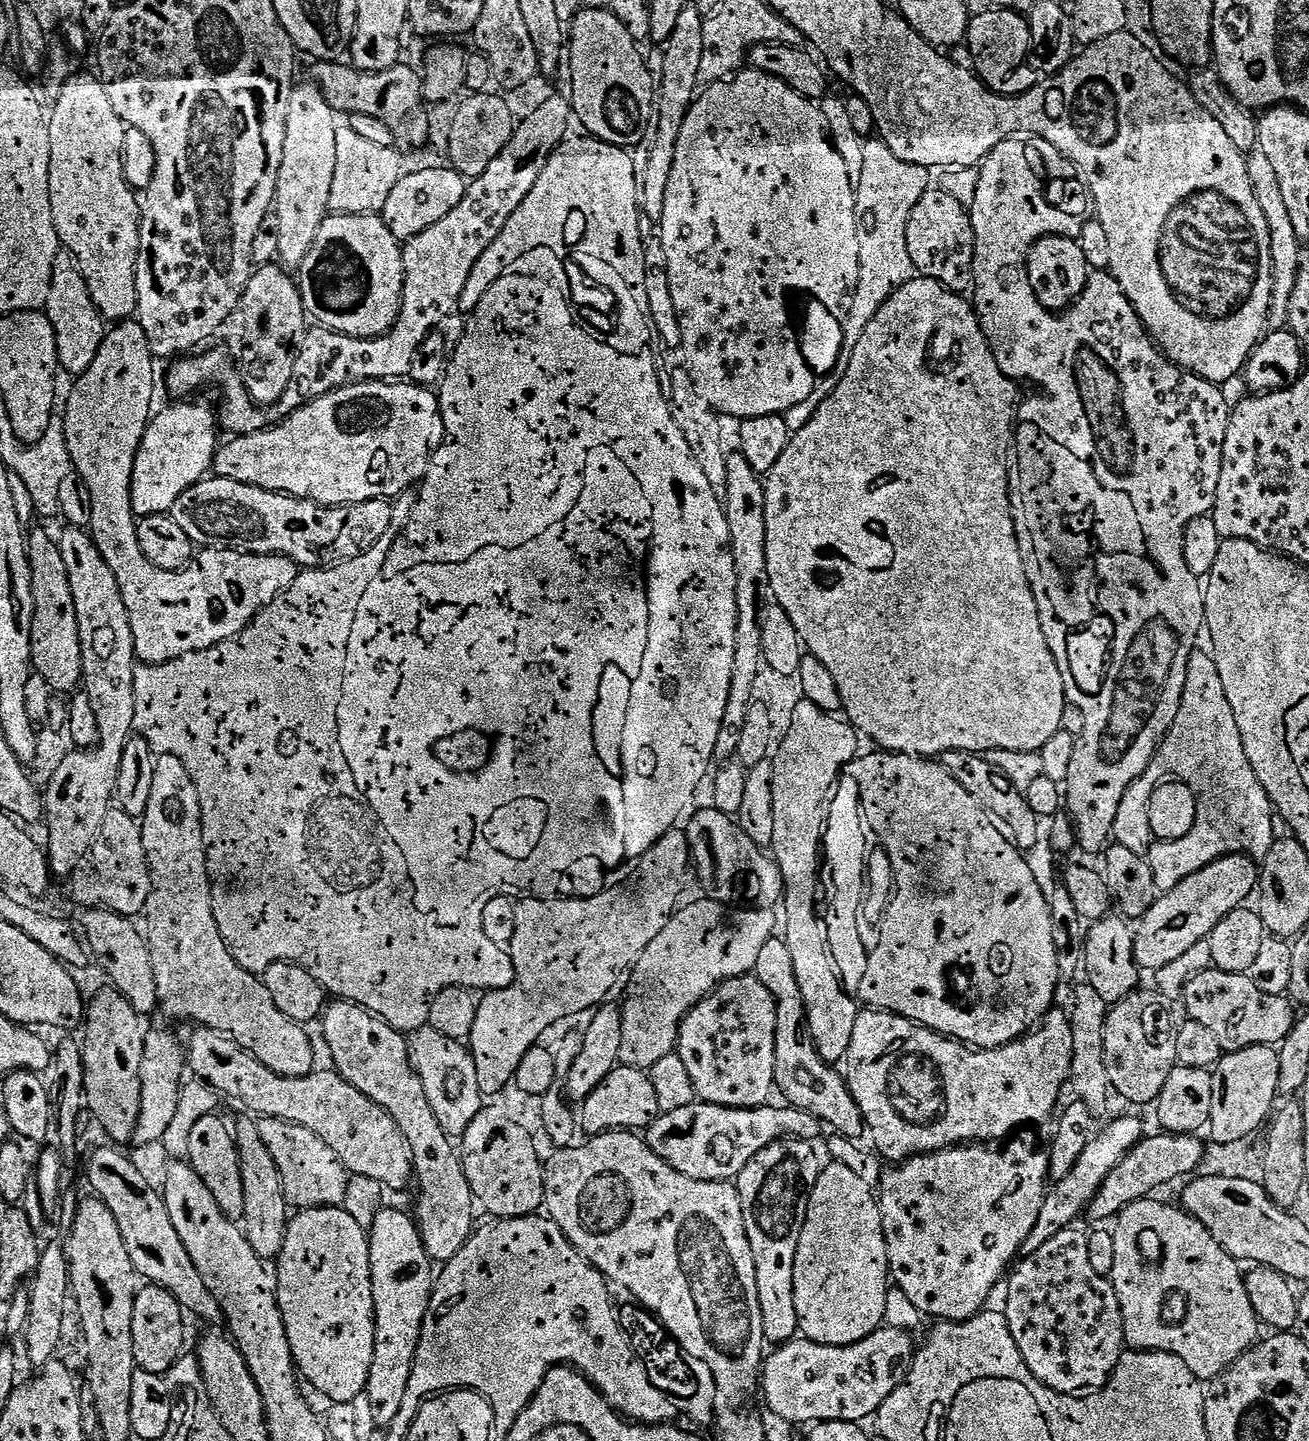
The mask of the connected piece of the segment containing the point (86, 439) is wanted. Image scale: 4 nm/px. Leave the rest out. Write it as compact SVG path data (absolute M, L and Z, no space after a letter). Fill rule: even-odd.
M130 322L118 329L120 338L107 340L108 364L102 364L104 372L100 372L104 376L102 397L97 400L83 397L68 400L72 414L68 418L69 429L66 432L66 440L76 450L90 447L90 462L88 463L87 456L82 454L76 458L76 464L79 469L86 467L87 475L83 477L82 482L90 482L86 488L94 490L93 496L96 496L96 499L90 502L92 507L90 526L91 529L94 528L92 536L96 547L101 549L101 556L107 562L108 568L121 584L121 592L128 612L164 612L164 616L158 616L158 618L128 616L137 661L145 660L145 665L155 666L165 664L167 660L177 660L179 656L185 656L191 652L212 648L215 644L221 644L227 640L233 640L243 628L248 627L255 620L257 614L263 612L267 605L296 581L298 565L284 556L254 556L251 553L235 552L229 548L205 548L195 557L194 562L187 565L188 574L180 574L180 571L163 571L156 568L144 556L136 554L133 548L137 543L136 524L131 509L131 472L137 450L140 448L141 438L152 416L150 398L154 392L154 366L152 364L154 357L148 349L148 339L139 323ZM216 614L222 614L222 622L212 622Z

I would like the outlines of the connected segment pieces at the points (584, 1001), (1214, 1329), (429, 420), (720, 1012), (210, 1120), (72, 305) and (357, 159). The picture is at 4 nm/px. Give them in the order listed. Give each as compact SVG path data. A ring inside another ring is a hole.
M679 830L667 832L662 839L655 844L649 852L644 853L639 857L636 868L636 880L641 884L639 888L636 884L620 884L617 888L612 886L605 887L604 891L598 893L597 896L585 896L583 898L528 898L516 907L514 913L514 931L511 935L511 940L515 943L516 954L515 957L520 961L518 962L519 975L516 982L509 988L497 988L489 993L488 996L483 997L476 1005L476 1017L474 1018L474 1026L472 1027L472 1035L470 1037L470 1051L472 1053L472 1060L476 1064L478 1070L478 1086L481 1093L488 1094L488 1092L500 1092L504 1087L509 1087L509 1078L515 1077L516 1067L518 1062L522 1062L522 1058L526 1054L526 1050L530 1050L532 1045L541 1039L540 1036L547 1028L555 1026L559 1020L562 1022L567 1021L570 1016L579 1011L580 1008L587 1008L595 1005L595 1000L600 1000L612 987L616 984L616 975L623 970L624 967L631 965L640 956L640 952L646 945L653 940L653 938L660 933L668 917L673 912L677 911L678 903L676 899L680 896L680 883L684 880L684 875L688 872L688 836ZM492 1071L505 1072L508 1075L508 1080L504 1076L492 1076Z
M1144 1197L1135 1200L1117 1213L1115 1222L1116 1228L1112 1238L1112 1266L1108 1270L1109 1279L1112 1281L1112 1287L1118 1292L1118 1298L1121 1300L1123 1310L1123 1320L1125 1322L1126 1344L1139 1351L1161 1351L1168 1353L1169 1356L1177 1356L1180 1352L1194 1352L1198 1354L1198 1360L1194 1362L1193 1374L1197 1380L1207 1382L1214 1379L1220 1373L1225 1372L1229 1364L1238 1359L1240 1355L1248 1351L1253 1344L1257 1343L1256 1324L1257 1317L1254 1315L1253 1297L1246 1294L1246 1280L1242 1275L1240 1277L1241 1265L1233 1260L1231 1256L1221 1248L1215 1240L1205 1231L1203 1225L1197 1223L1187 1212L1179 1207L1171 1208L1153 1197Z
M386 380L370 381L368 383L345 383L342 388L335 388L325 396L318 397L309 404L302 405L300 409L294 410L288 416L279 421L277 428L267 426L260 432L237 435L229 439L229 444L221 445L213 460L212 470L217 476L224 477L234 482L242 482L250 486L259 486L262 490L281 492L284 496L297 496L300 500L311 500L313 504L321 506L351 506L364 504L368 500L383 500L385 498L396 498L399 492L404 492L408 487L419 485L428 472L430 463L430 447L428 443L432 440L432 431L441 427L440 402L437 393L431 387L413 384L411 382L389 382Z
M745 974L726 980L719 988L708 993L699 1004L695 1004L688 1015L680 1021L678 1055L687 1065L689 1078L695 1088L695 1095L701 1101L710 1104L724 1104L728 1108L758 1108L765 1103L768 1091L773 1091L774 1077L776 1075L776 999L772 991L764 985L755 975ZM716 1024L724 1032L732 1032L728 1036L729 1044L720 1040L716 1044ZM729 1048L732 1056L738 1063L744 1064L744 1080L740 1088L724 1088L724 1076L720 1072L704 1072L708 1063L724 1064L728 1056L724 1051Z
M212 1113L203 1116L194 1124L184 1138L186 1143L186 1156L193 1170L202 1178L205 1186L211 1190L212 1196L217 1200L219 1208L224 1215L233 1222L240 1222L246 1216L246 1203L244 1201L243 1173L240 1170L239 1150L233 1133Z
M62 250L52 267L52 281L48 287L47 317L56 336L56 358L61 369L77 378L91 367L106 333L106 321L92 301L88 283L80 273L71 252Z
M337 127L334 134L340 138L337 142L340 168L336 168L336 188L332 188L332 214L362 216L383 209L386 198L390 198L390 190L394 190L402 175L401 153L395 147L383 148L367 140L362 133L352 128Z

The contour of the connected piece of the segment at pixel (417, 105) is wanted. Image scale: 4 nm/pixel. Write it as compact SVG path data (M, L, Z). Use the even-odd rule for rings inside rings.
M320 62L315 66L316 80L323 99L337 112L369 116L392 131L401 149L420 148L428 140L428 112L422 91L422 80L412 68L397 66L385 72L366 73L341 62ZM329 100L329 101L328 101ZM400 144L401 145L400 145ZM404 147L404 148L403 148Z

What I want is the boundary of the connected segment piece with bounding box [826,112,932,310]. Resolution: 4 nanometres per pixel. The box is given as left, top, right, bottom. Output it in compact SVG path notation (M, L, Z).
M846 112L826 116L826 126L836 151L847 163L847 171L855 187L856 216L858 217L858 280L853 294L845 297L850 306L876 310L887 298L907 283L914 274L906 245L907 220L918 200L931 187L931 171L898 159L880 138L870 140L860 136Z

